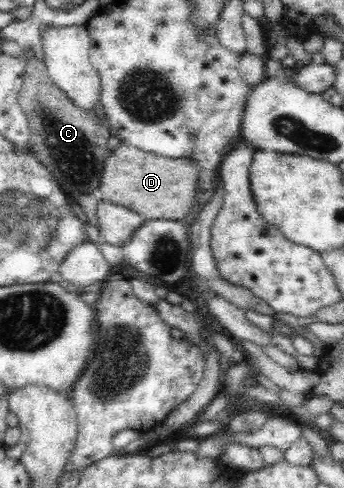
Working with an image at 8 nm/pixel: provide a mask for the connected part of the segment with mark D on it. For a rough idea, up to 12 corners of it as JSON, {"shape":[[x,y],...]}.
{"shape":[[121,143],[101,200],[145,220],[183,220],[199,167]]}

